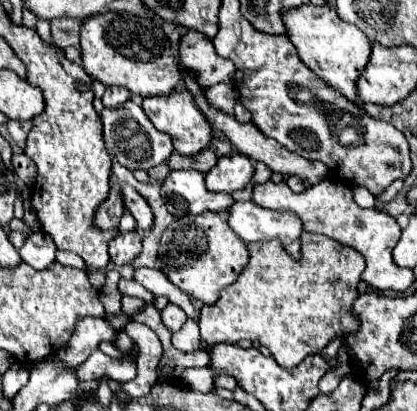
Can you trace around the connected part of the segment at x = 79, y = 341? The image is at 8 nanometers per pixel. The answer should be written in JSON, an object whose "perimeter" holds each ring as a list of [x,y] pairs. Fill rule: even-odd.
{"perimeter":[[[81,318],[75,326],[75,334],[71,336],[67,344],[67,364],[77,366],[89,358],[89,354],[99,346],[99,342],[105,342],[109,338],[115,338],[115,330],[111,324],[103,318]]]}

